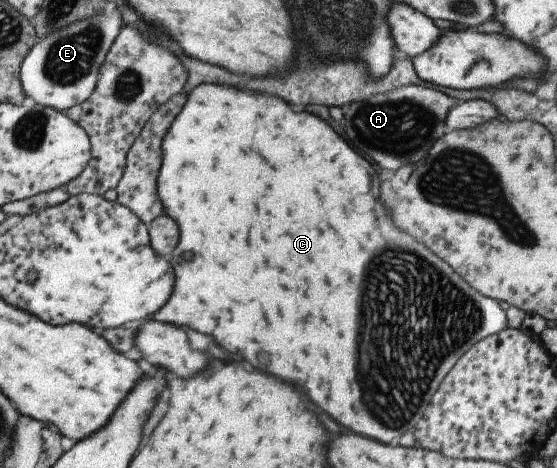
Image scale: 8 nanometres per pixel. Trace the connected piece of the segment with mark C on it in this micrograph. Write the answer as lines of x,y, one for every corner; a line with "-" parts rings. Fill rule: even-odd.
203,83
197,85
193,90
188,92
185,102
181,107
181,112
173,119
171,126
164,134
161,143
161,162
156,178
156,191
159,200
162,202
164,208
163,214
169,214
169,218
177,224
179,228
179,244
175,246
175,250
171,252
171,260
168,258
168,262
171,262
171,268
175,272
175,286
171,290
171,298
167,297
166,303
156,310
151,318
156,321
169,323
170,325
177,324
177,326
189,326
197,332
203,332
207,336
213,336
215,342
229,354
239,354
243,360
247,360
253,368
257,370
263,370
263,372
269,372
281,380
287,380
287,382
295,382
309,398
315,406
319,406
321,410
325,410
333,420
337,420
341,426
345,426
347,430
355,432
355,434
363,434
363,436
369,436
373,440
379,440
382,443
391,443
392,440
397,440
405,432
412,432
415,423
421,418
425,408
428,408
431,395
437,390
439,382
443,380
443,376
451,370
451,366
457,362
457,359
465,352
469,350
475,342
479,342
482,338
497,334
501,330
507,328
507,320
505,318
505,311
499,306
499,302
496,300
487,298
482,294
479,294
476,290
473,290
460,276
457,276
449,265
443,260
439,260
435,254
431,254
427,247
416,241
416,238
411,238
410,234
403,234
399,232
391,218
389,218
389,212
385,210
383,202
379,200
379,178
375,174
375,170
371,168
369,162
365,162
359,154
355,154
347,144
345,140
341,140
321,118
309,114
309,112
293,112
283,100
279,98
273,98
273,96
263,96
263,94
245,94
241,90
235,90
235,88
221,88
221,86
215,86
211,83

